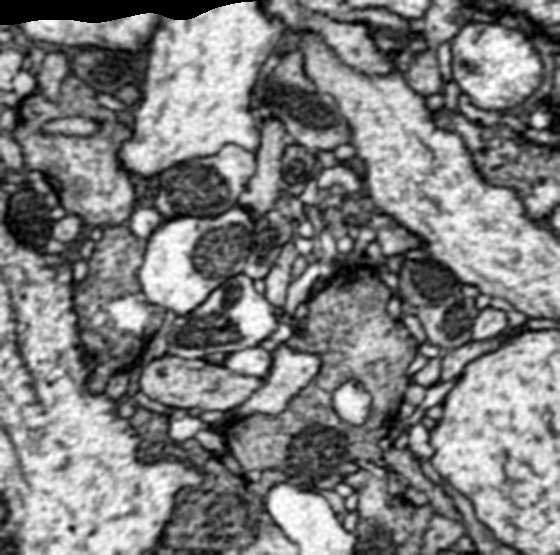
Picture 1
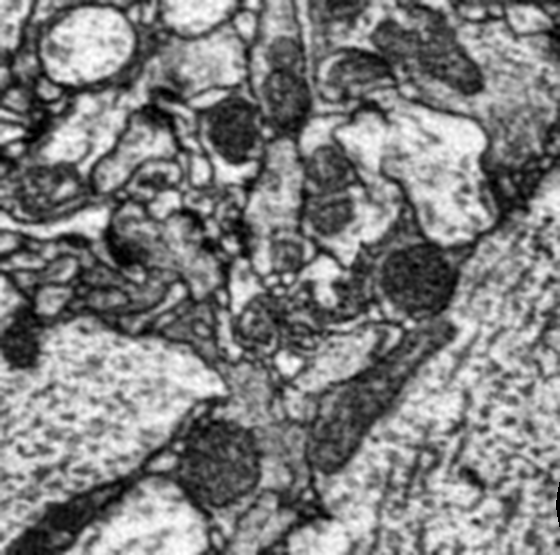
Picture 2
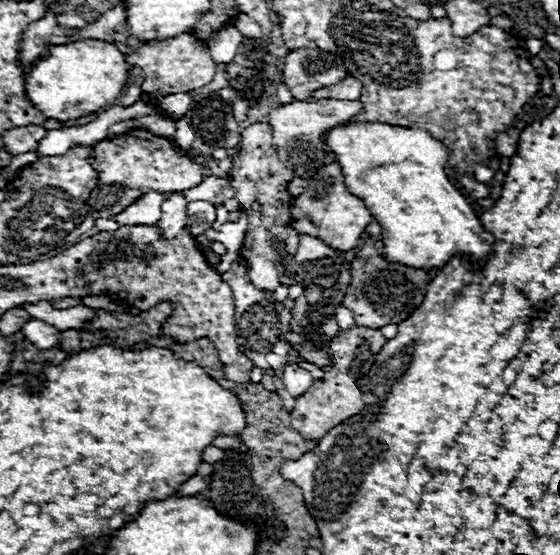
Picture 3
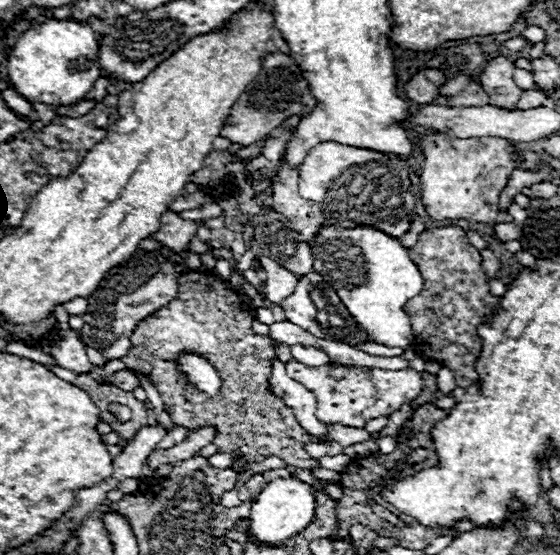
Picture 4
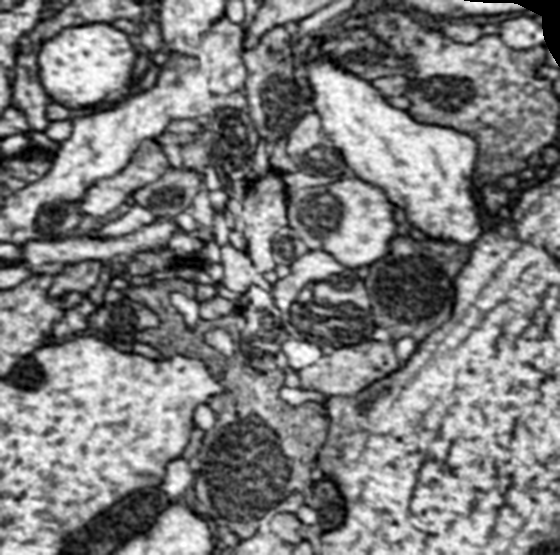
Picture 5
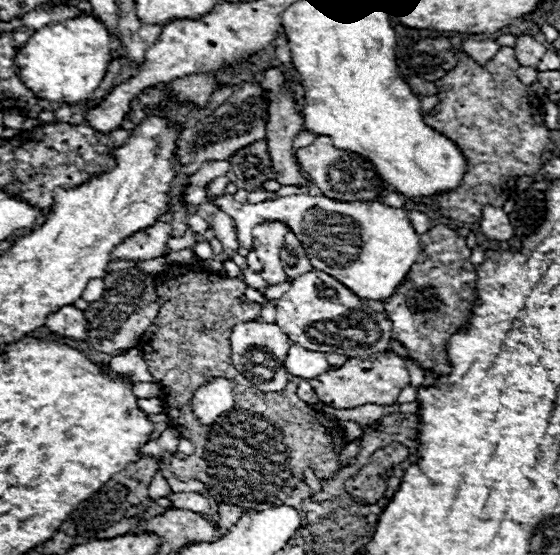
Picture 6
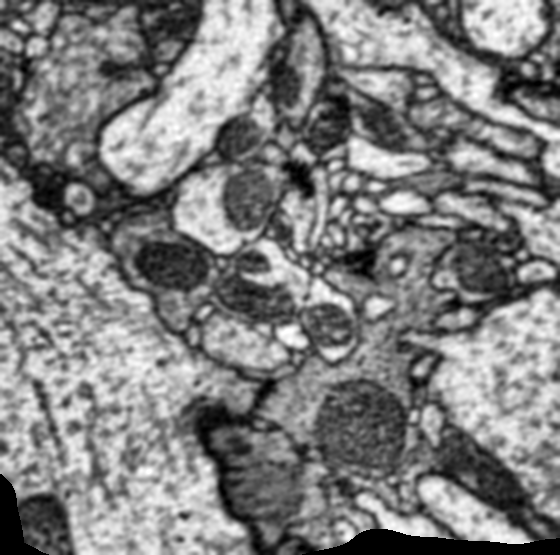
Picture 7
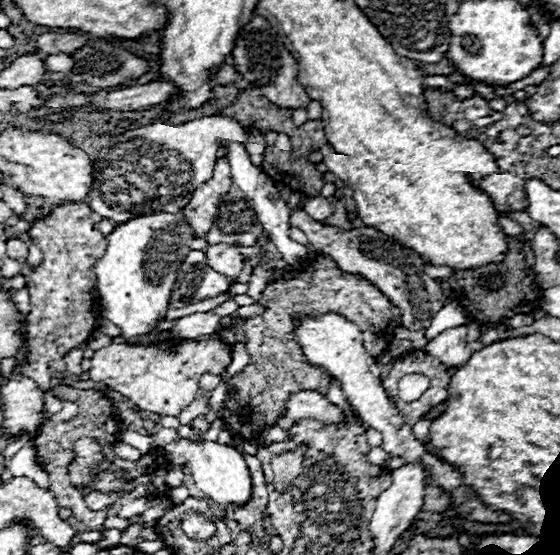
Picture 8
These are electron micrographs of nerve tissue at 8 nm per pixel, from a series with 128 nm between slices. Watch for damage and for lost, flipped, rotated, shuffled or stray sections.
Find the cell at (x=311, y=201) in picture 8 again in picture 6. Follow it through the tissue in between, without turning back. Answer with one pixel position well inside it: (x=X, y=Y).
(x=150, y=244)

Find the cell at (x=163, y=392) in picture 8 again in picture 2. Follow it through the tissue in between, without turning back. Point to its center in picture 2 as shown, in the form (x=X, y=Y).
(x=344, y=357)

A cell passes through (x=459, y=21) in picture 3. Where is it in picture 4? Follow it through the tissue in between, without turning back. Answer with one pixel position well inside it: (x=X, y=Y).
(x=547, y=74)

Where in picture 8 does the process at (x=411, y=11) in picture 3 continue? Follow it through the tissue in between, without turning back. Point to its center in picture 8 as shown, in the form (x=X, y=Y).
(x=28, y=69)

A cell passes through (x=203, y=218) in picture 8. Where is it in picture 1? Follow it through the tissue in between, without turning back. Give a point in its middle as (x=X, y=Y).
(x=264, y=186)

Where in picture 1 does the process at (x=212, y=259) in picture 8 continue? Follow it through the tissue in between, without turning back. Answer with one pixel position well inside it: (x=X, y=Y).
(x=276, y=282)

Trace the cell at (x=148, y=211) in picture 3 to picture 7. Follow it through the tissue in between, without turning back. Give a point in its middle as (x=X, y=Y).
(x=369, y=119)

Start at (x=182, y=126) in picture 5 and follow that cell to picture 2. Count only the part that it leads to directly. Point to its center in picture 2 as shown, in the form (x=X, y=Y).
(x=208, y=100)

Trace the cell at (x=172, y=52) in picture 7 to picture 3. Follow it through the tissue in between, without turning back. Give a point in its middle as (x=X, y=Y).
(x=349, y=89)

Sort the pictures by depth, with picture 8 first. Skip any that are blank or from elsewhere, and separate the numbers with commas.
8, 4, 1, 6, 7, 5, 2, 3

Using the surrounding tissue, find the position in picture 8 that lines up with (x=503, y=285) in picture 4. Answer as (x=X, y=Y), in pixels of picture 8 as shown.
(x=18, y=265)

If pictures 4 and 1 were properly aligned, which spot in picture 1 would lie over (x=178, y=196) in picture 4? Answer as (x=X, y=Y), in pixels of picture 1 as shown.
(x=376, y=190)

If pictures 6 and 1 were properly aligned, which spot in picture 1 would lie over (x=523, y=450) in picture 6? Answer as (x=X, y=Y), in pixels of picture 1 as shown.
(x=34, y=467)

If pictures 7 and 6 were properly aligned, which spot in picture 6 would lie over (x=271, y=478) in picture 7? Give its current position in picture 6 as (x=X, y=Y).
(x=332, y=515)

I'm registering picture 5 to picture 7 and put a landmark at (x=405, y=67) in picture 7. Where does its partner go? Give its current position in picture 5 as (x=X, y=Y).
(x=178, y=116)

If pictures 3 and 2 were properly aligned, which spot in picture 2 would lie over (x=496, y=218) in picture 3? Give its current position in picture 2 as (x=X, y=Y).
(x=526, y=214)

